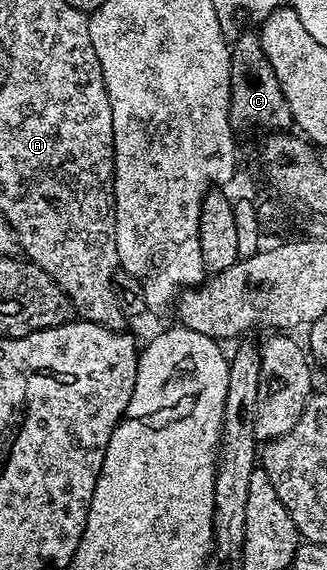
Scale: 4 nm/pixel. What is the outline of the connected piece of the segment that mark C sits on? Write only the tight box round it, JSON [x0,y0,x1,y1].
[230,31,293,130]

